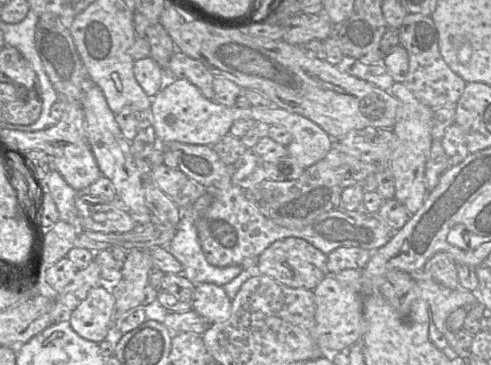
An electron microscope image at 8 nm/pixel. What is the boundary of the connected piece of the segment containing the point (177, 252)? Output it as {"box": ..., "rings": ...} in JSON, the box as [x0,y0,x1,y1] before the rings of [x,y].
{"box":[167,212,244,286],"rings":[[[182,212],[179,232],[176,232],[167,248],[182,265],[183,271],[178,275],[188,278],[195,285],[213,283],[223,286],[244,270],[240,265],[211,265],[202,251],[193,217],[185,216]]]}

